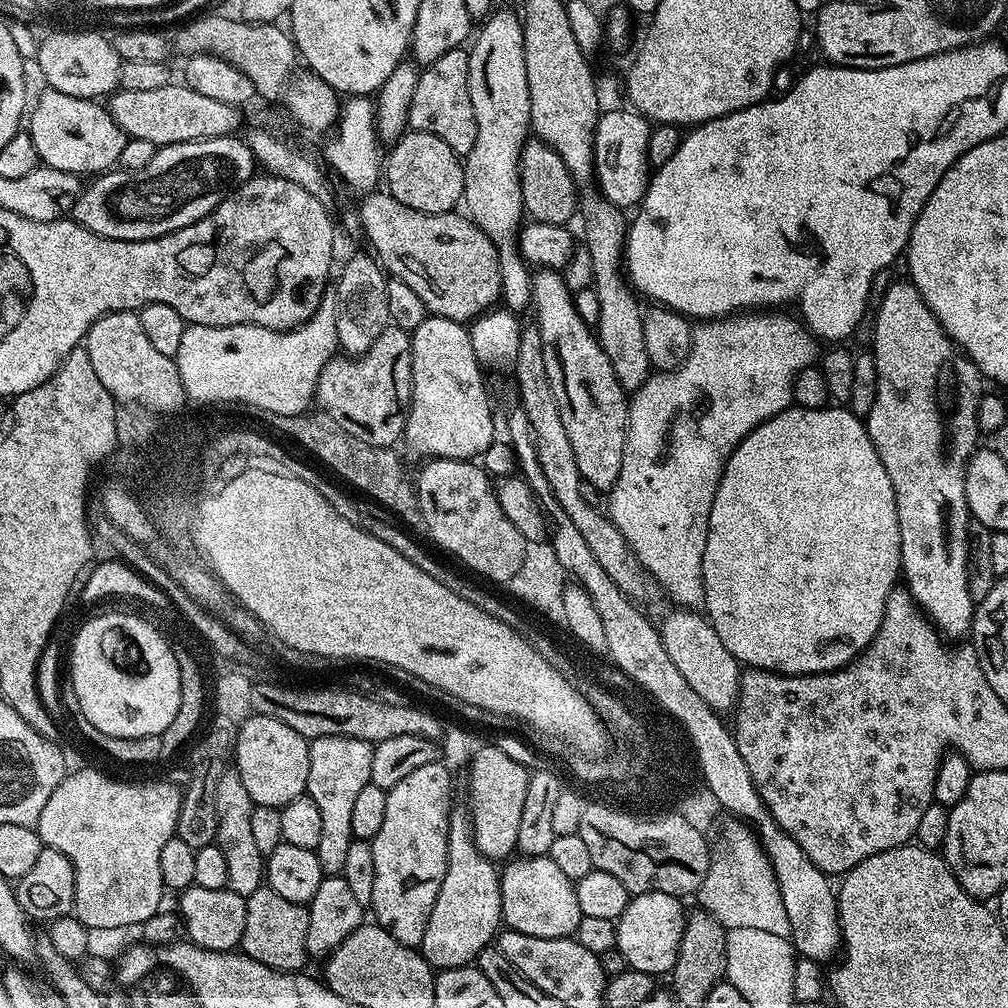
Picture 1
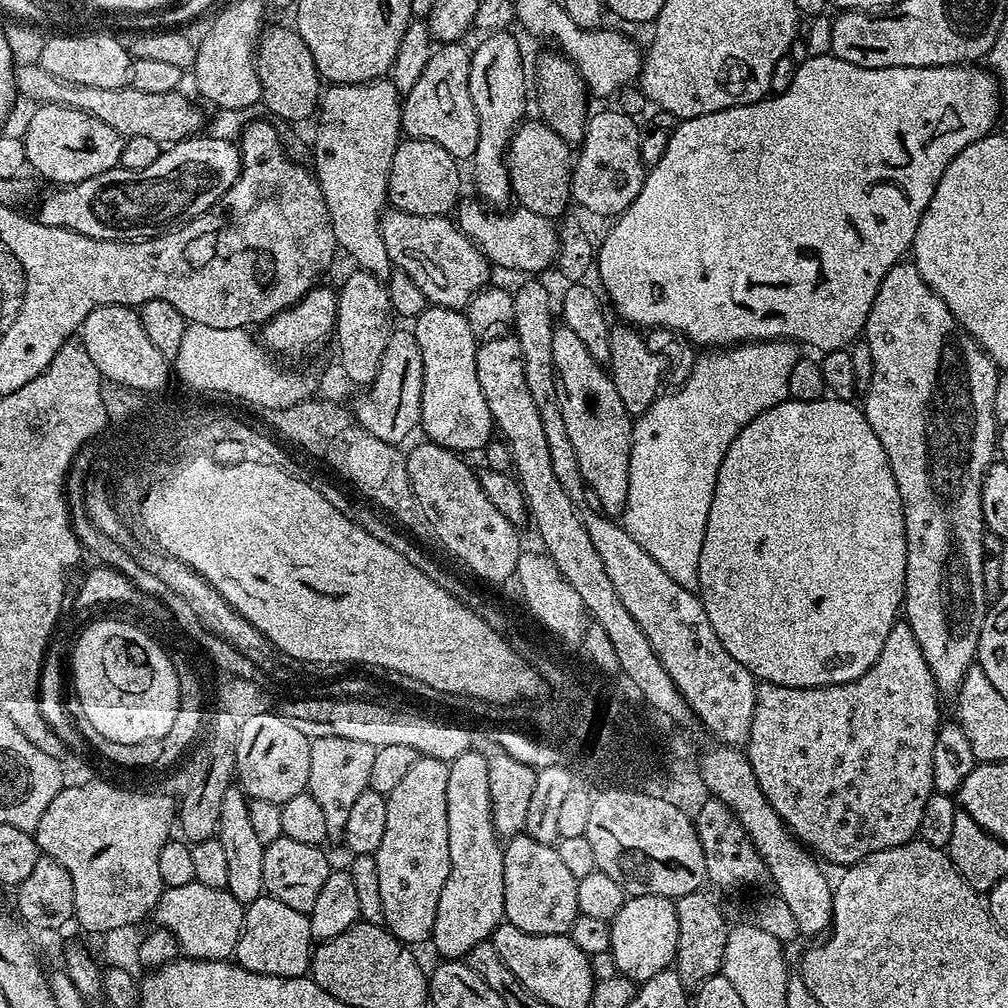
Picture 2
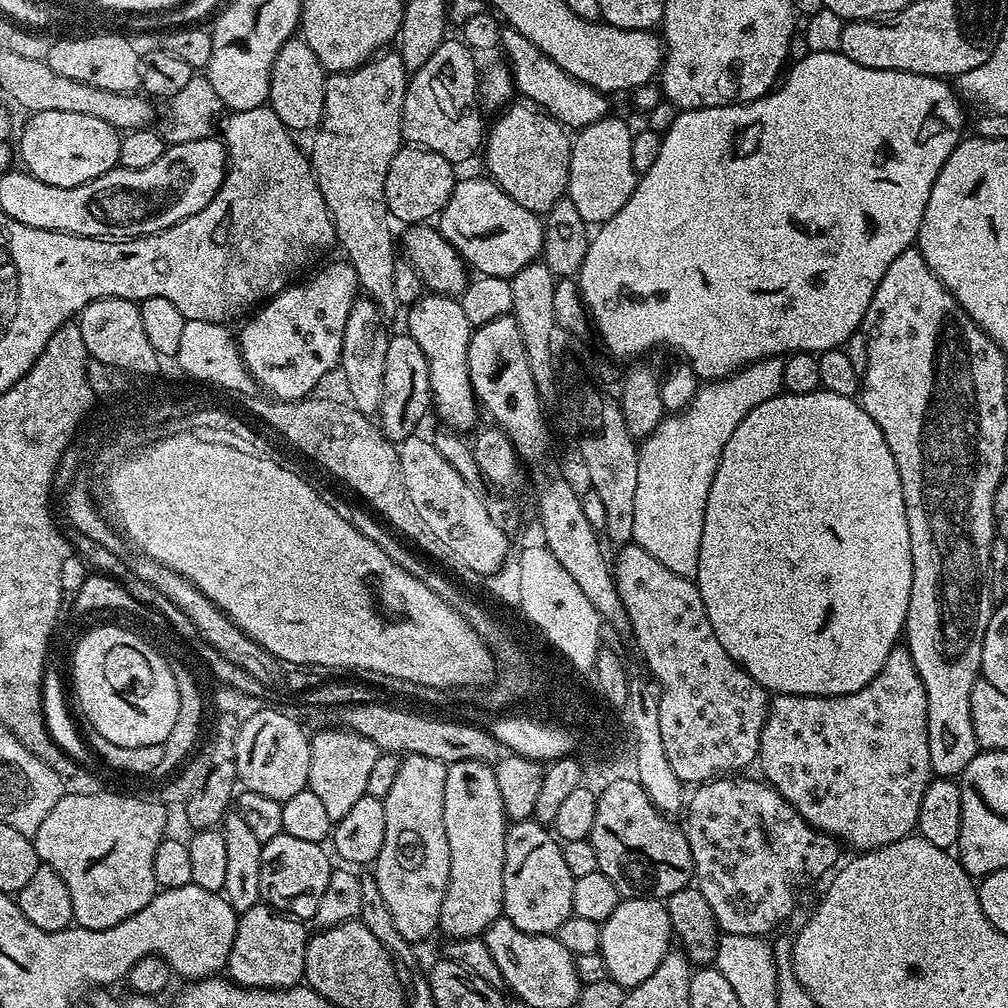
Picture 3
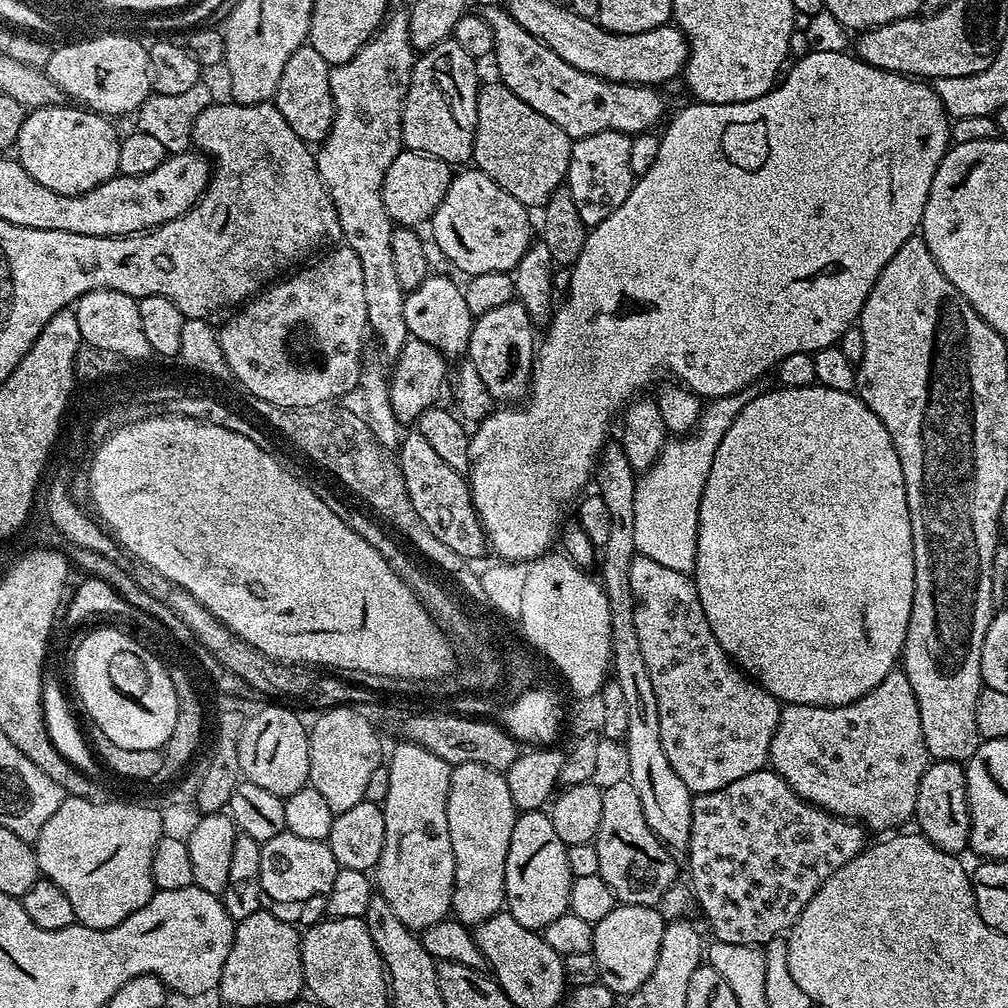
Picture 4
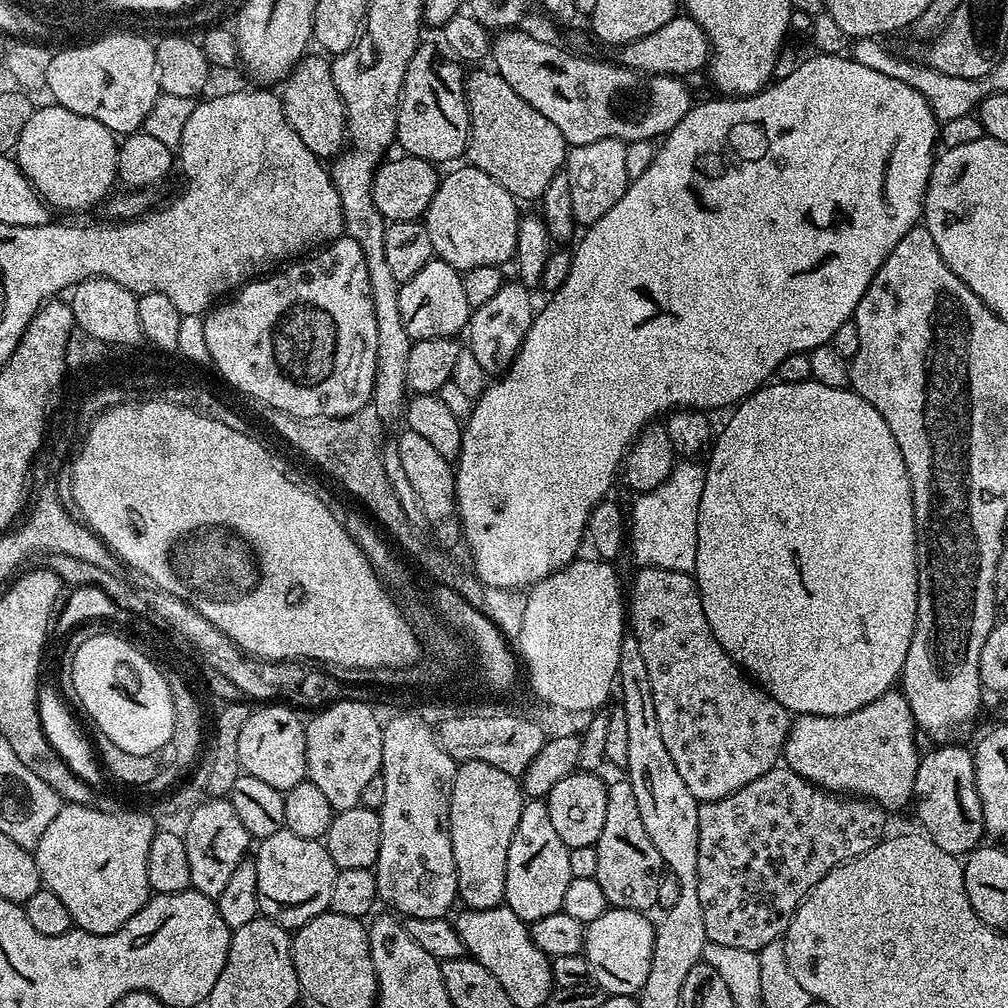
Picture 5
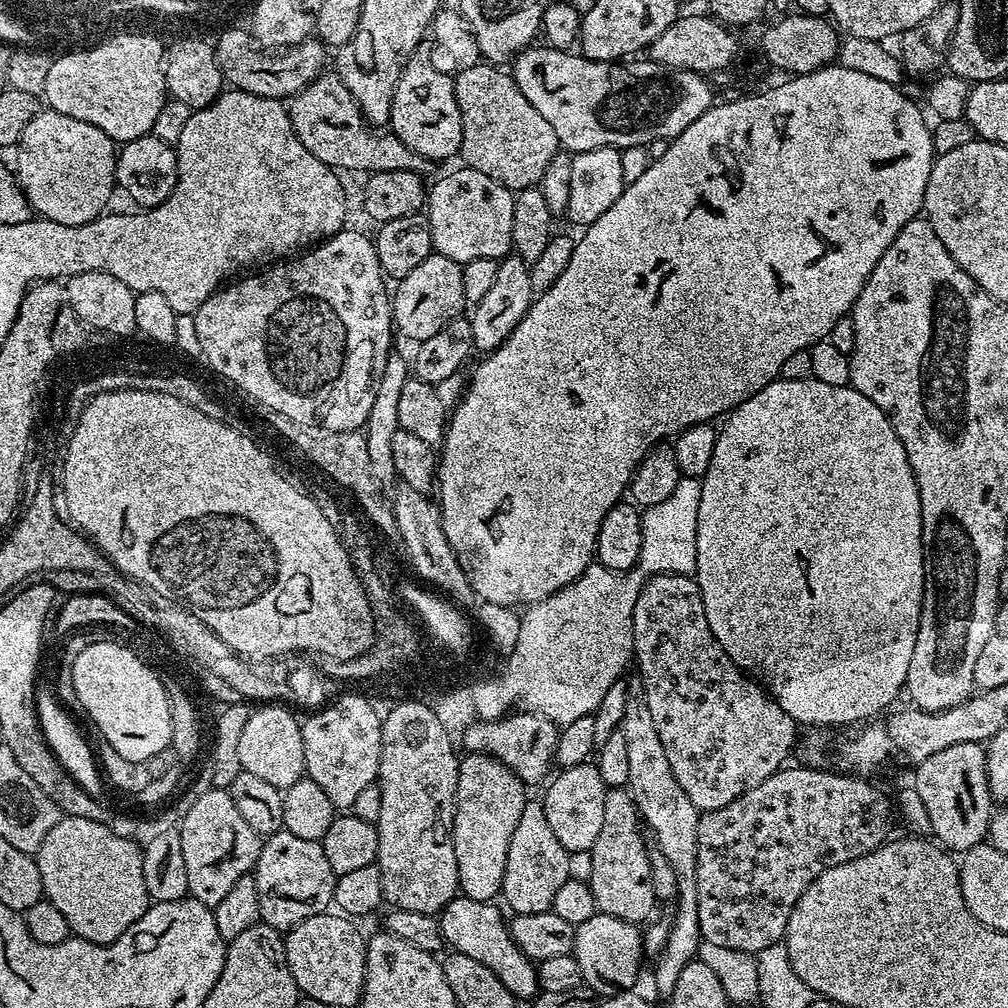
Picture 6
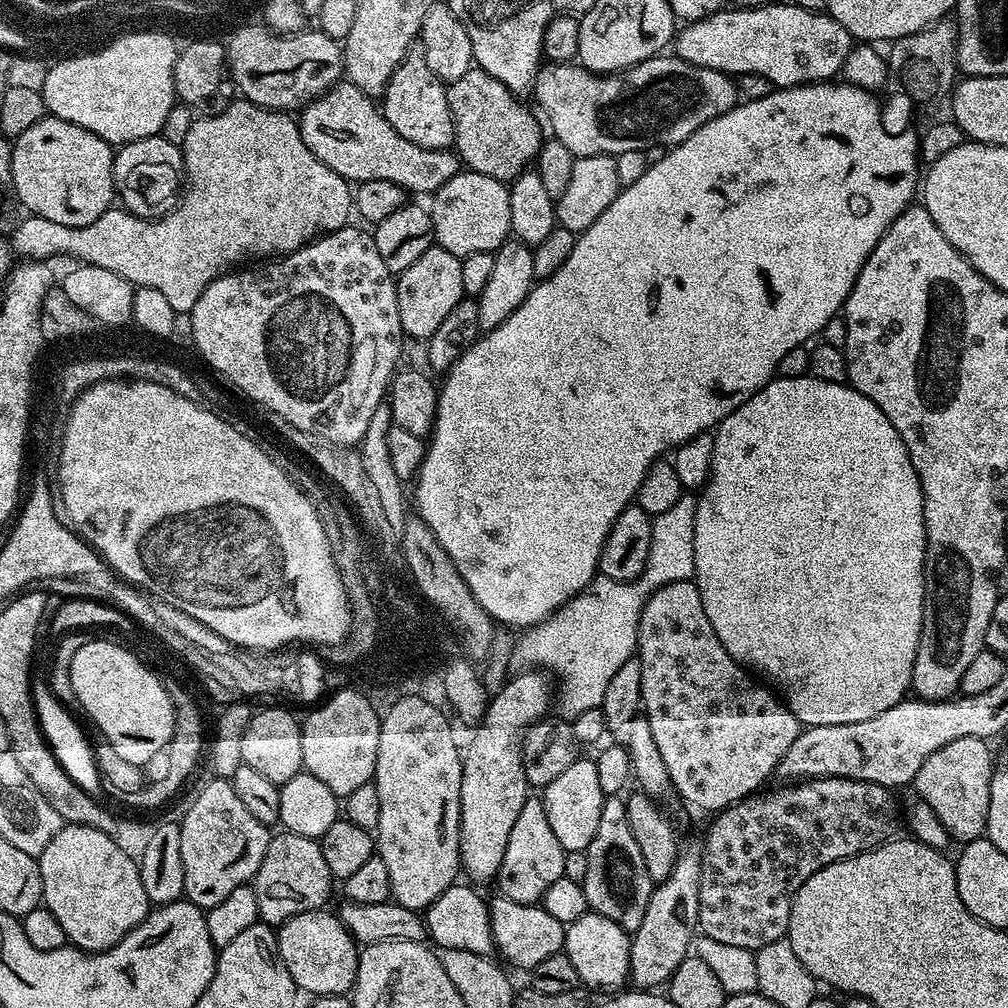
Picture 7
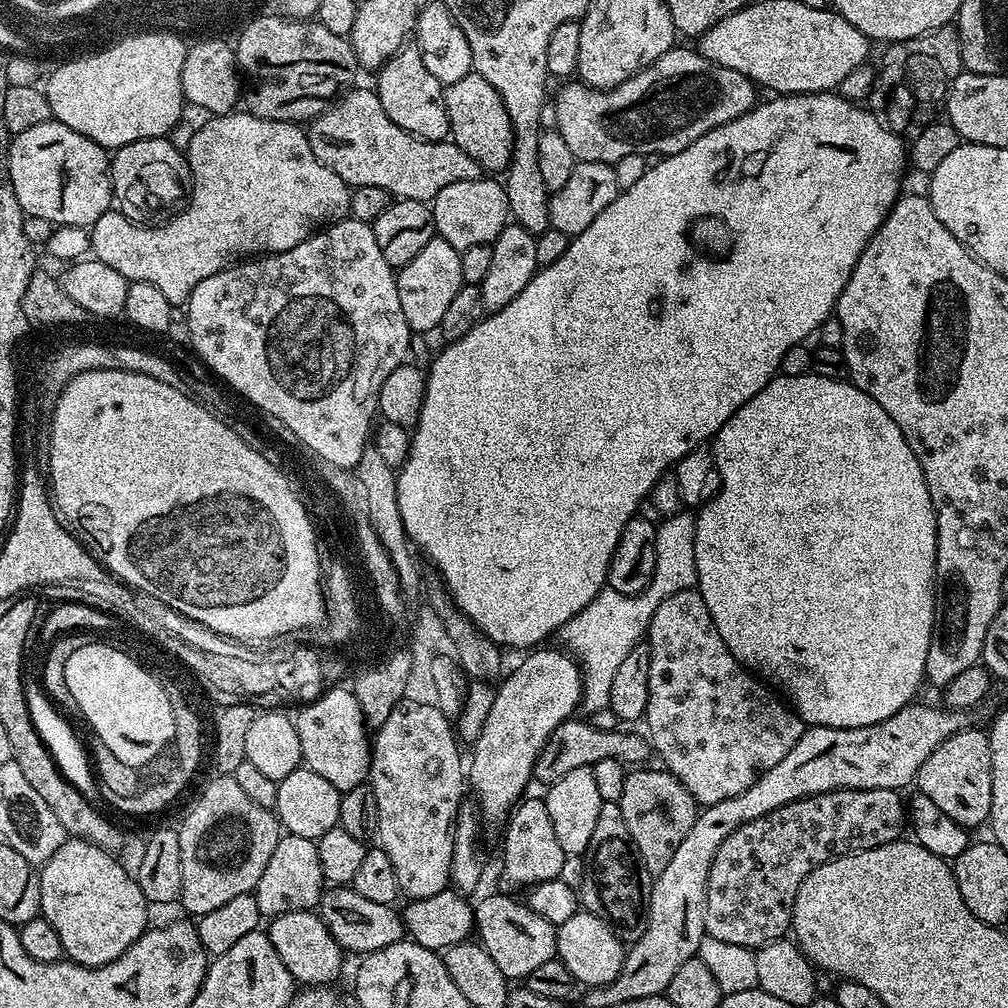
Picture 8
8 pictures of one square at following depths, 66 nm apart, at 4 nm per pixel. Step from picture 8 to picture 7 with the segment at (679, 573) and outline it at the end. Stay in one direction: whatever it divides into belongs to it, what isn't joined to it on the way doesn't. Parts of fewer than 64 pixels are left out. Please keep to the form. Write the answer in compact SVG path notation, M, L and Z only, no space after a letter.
M683 494L678 502L666 510L652 516L652 541L650 542L650 558L637 580L631 580L629 584L614 582L614 578L600 576L592 581L583 592L579 592L570 602L566 602L552 615L547 616L541 624L527 629L524 636L515 645L515 659L521 660L522 665L532 670L547 670L549 673L557 672L558 680L558 708L559 715L563 719L572 722L578 714L586 714L586 710L594 710L601 707L606 698L606 690L610 687L610 678L614 678L622 662L633 659L638 649L638 626L640 615L646 606L646 602L658 589L670 582L682 582L692 580L695 577L694 570L694 514L696 513L697 497L692 494Z

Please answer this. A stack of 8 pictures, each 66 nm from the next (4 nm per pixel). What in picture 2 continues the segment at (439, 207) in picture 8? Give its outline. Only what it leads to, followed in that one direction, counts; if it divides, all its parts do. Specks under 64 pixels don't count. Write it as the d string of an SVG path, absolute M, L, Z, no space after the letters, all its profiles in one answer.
M472 198L469 204L463 204L459 205L454 219L460 229L478 245L489 265L496 267L497 264L512 272L532 272L528 274L540 274L536 272L544 272L555 265L560 249L560 234L553 221L519 206L513 207L513 212L497 212L489 210L476 198Z

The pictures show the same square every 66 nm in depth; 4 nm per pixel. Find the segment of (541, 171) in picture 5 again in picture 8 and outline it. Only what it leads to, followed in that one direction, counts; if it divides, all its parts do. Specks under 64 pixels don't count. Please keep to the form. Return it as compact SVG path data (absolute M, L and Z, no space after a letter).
M474 70L466 78L458 78L458 82L443 85L442 99L448 111L451 143L466 150L466 154L470 154L470 158L474 158L481 169L488 171L489 168L492 174L503 173L512 160L516 135L498 90L494 90L494 86L490 86L490 82L486 82L486 78Z

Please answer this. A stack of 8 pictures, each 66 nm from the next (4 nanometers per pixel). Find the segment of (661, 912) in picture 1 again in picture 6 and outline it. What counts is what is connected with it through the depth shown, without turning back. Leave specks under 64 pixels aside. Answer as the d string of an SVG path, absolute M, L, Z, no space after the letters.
M598 914L576 925L572 955L576 957L578 970L582 970L584 983L598 994L610 997L621 990L632 990L637 987L640 959L645 959L646 956L644 937L637 925L626 922L622 918Z

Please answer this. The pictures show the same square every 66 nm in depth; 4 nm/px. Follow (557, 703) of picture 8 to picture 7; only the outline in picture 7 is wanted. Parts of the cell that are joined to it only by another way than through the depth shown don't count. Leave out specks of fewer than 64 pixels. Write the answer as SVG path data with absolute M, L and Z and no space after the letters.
M522 670L515 677L507 679L505 684L494 692L487 705L484 718L480 721L472 736L472 745L462 752L462 794L460 795L460 866L463 875L469 881L495 881L500 874L502 858L506 854L506 842L510 842L510 829L518 819L522 806L530 798L530 785L524 769L522 741L524 733L532 724L549 715L548 707L554 704L554 684L540 670Z

